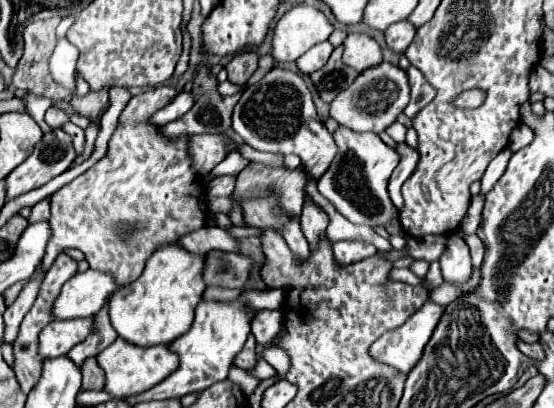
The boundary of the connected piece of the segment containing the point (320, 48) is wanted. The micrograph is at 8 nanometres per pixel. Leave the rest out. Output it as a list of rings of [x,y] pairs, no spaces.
[[[323,41],[323,43],[311,47],[307,53],[303,53],[295,63],[297,63],[297,67],[299,67],[301,73],[311,75],[313,71],[317,71],[319,67],[325,65],[325,61],[329,59],[331,51],[333,51],[333,47],[329,45],[329,41]]]

